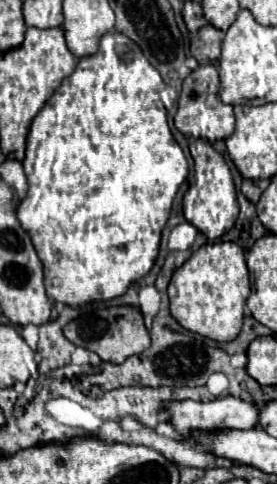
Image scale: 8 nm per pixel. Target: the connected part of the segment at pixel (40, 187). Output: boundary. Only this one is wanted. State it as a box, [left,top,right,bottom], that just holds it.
[18,31,188,307]

